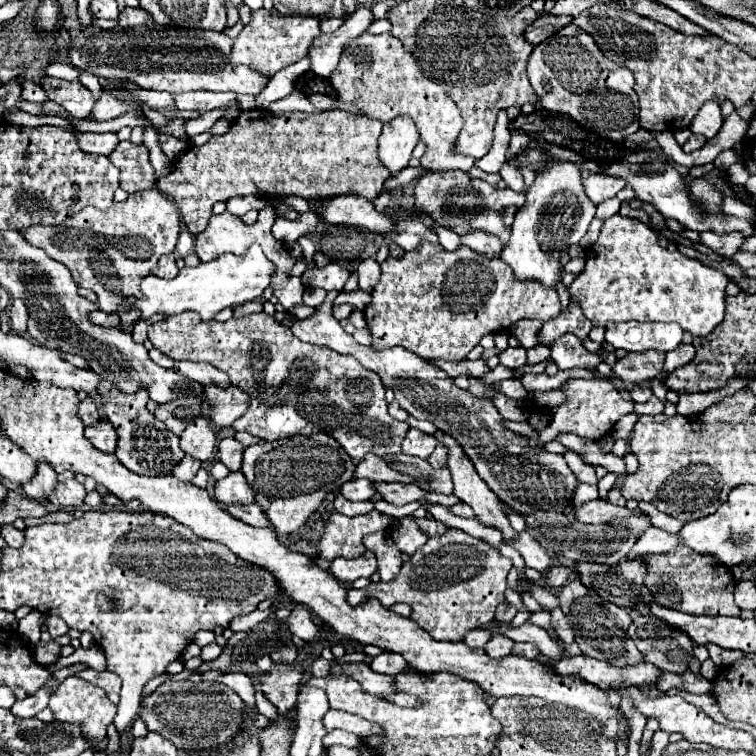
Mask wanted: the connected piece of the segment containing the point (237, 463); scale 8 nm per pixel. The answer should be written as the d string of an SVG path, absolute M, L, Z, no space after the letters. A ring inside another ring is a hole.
M223 438L219 442L219 460L229 468L229 470L241 470L243 462L243 444L235 438Z

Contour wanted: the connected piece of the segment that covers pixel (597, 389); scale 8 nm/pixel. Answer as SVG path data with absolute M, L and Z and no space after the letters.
M569 380L569 382L565 382L563 390L565 390L565 394L567 394L567 400L565 400L565 404L561 404L559 408L549 408L551 420L549 420L549 424L547 424L545 430L539 430L539 442L549 442L549 440L553 440L557 434L561 434L561 432L573 432L573 434L579 434L579 436L589 438L589 440L599 440L599 438L603 438L605 434L611 432L611 428L615 426L615 422L617 422L623 414L633 412L633 402L631 402L631 400L625 400L625 398L623 398L609 382L605 382L605 380Z

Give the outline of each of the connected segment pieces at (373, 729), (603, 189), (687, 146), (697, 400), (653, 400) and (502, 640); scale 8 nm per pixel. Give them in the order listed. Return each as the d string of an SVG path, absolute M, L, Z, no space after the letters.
M329 710L323 718L323 726L325 726L327 732L331 732L333 728L341 728L345 732L351 732L351 734L359 736L359 738L381 732L375 724L371 724L371 722L351 714L351 712L345 712L345 710Z
M591 174L583 178L585 194L593 204L601 204L607 198L613 198L621 188L625 188L625 182L615 176L605 176L605 174Z
M691 134L691 136L689 136L689 140L687 140L681 148L683 148L683 152L693 152L693 150L703 148L703 146L705 146L705 142L707 142L707 138L705 138L705 136L701 136L701 134Z
M733 376L733 380L719 388L719 390L713 390L713 392L705 392L705 394L681 394L679 398L679 404L677 404L677 412L683 414L683 416L695 416L695 414L701 414L703 410L707 410L709 406L717 404L721 398L729 396L729 394L735 394L737 388L743 388L749 380L741 378L741 376Z
M651 396L647 402L635 404L635 412L637 412L639 416L643 416L643 414L651 414L651 416L661 414L661 412L663 412L663 402L661 402L657 396Z
M495 634L487 644L485 644L485 652L491 656L491 658L503 658L511 652L511 646L513 642L509 638L505 638L503 634Z

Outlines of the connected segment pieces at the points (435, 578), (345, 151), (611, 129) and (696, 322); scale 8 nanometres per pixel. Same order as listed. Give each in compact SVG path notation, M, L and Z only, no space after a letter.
M451 528L447 534L443 536L433 536L425 542L423 548L419 548L413 556L411 562L403 564L399 576L391 582L375 582L369 584L361 590L351 588L347 598L349 598L349 606L359 606L365 598L377 598L385 608L389 608L391 604L403 602L409 604L413 608L411 618L423 628L427 630L435 640L449 640L449 642L459 642L463 640L463 636L479 626L485 626L489 622L495 620L495 612L497 606L505 602L505 590L507 590L507 574L513 568L513 562L505 556L501 556L491 544L487 544L485 540L477 540L469 534L465 534L463 530Z
M249 110L243 112L229 128L227 134L211 136L199 148L187 148L175 162L169 174L155 182L155 188L167 194L175 206L179 208L187 230L197 236L205 230L211 218L211 206L215 202L227 202L237 196L263 196L269 198L273 194L293 194L301 196L309 202L313 198L333 198L333 194L357 194L367 200L373 200L383 182L391 176L389 170L377 158L377 138L381 134L381 122L369 120L359 114L351 114L345 110L329 110L315 114L285 114L273 116L267 110Z
M575 24L561 28L557 34L533 48L527 62L527 76L541 108L555 114L569 114L569 118L579 126L597 136L621 142L625 136L641 128L637 122L639 110L633 90L633 72L615 66L615 62L605 58L593 38Z
M615 214L605 220L599 240L587 250L585 268L569 286L569 294L593 326L629 320L677 322L693 336L707 336L723 320L727 282L721 270L661 248L649 224Z

